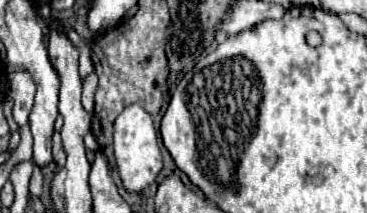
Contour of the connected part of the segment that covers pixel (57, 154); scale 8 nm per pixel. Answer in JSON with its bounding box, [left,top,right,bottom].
[53,134,65,168]

